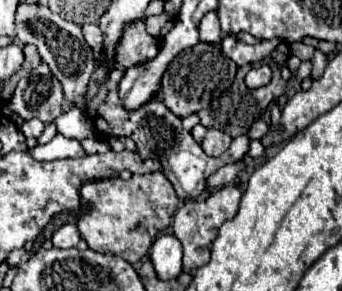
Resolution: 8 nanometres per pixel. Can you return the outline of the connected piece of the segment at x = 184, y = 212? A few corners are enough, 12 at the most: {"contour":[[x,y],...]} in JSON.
{"contour":[[226,187],[184,201],[172,231],[184,247],[184,271],[210,259],[224,221],[242,193]]}

